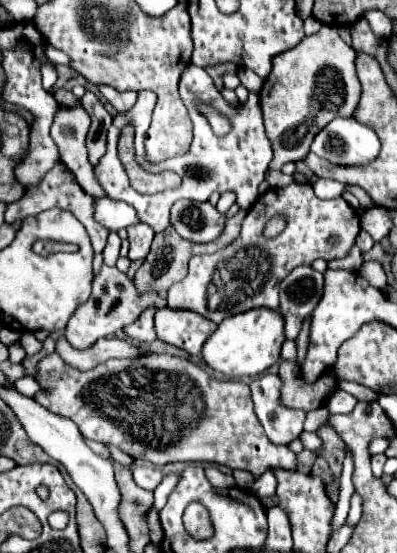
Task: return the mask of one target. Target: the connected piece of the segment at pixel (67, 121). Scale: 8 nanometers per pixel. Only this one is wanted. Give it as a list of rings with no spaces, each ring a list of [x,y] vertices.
[[[60,107],[52,125],[52,139],[58,145],[60,161],[74,173],[80,187],[92,197],[106,197],[98,179],[94,179],[94,167],[88,161],[86,133],[90,129],[90,117],[82,107]]]

